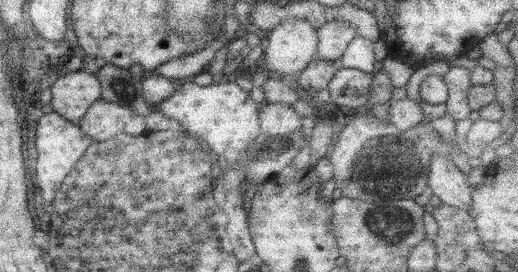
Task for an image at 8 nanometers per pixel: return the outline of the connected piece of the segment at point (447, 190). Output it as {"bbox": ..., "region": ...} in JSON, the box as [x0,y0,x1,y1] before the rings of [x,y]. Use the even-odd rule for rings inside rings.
{"bbox":[426,156,471,211],"region":[[[432,156],[426,176],[429,195],[436,196],[446,206],[467,211],[470,206],[471,186],[466,180],[466,175],[451,160],[444,156]]]}

